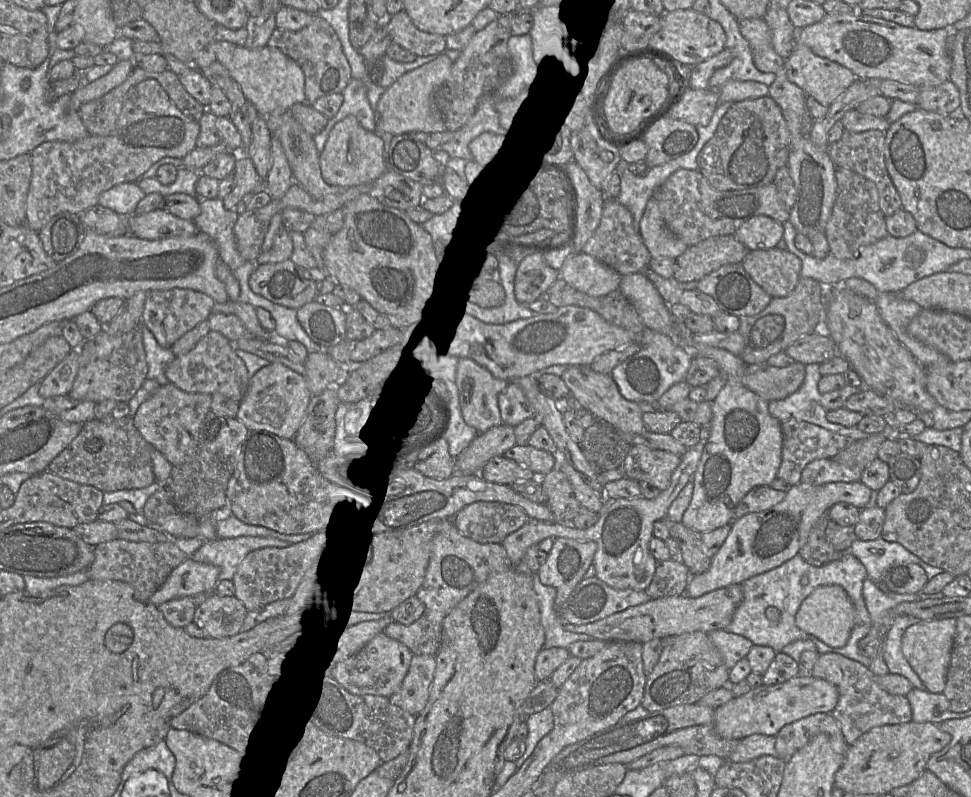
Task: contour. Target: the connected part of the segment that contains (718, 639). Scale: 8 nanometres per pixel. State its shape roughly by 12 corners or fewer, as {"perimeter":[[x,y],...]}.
{"perimeter":[[725,629],[708,636],[729,670],[753,646],[749,639]]}

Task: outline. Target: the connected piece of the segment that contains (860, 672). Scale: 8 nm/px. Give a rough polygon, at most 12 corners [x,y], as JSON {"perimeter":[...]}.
{"perimeter":[[834,652],[811,675],[837,687],[831,714],[848,745],[874,727],[912,721],[906,696]]}

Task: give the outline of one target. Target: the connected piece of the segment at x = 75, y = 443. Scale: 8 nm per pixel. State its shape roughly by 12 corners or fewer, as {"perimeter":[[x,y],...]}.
{"perimeter":[[133,417],[93,419],[47,470],[102,492],[154,483]]}

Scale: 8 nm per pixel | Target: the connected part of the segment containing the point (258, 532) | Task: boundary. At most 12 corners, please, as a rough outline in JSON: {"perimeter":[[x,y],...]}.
{"perimeter":[[216,521],[219,538],[272,537],[296,544],[310,534],[283,534],[240,521]]}

